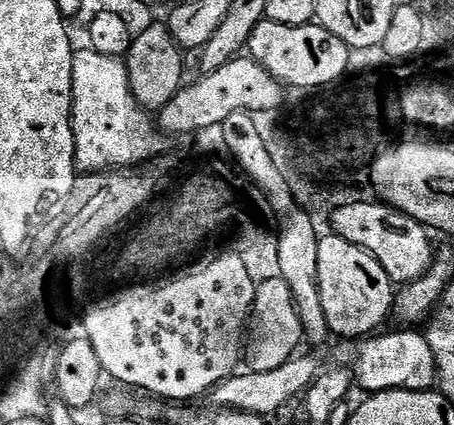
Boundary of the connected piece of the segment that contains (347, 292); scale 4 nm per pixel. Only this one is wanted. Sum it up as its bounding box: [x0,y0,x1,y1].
[318,232,396,339]

